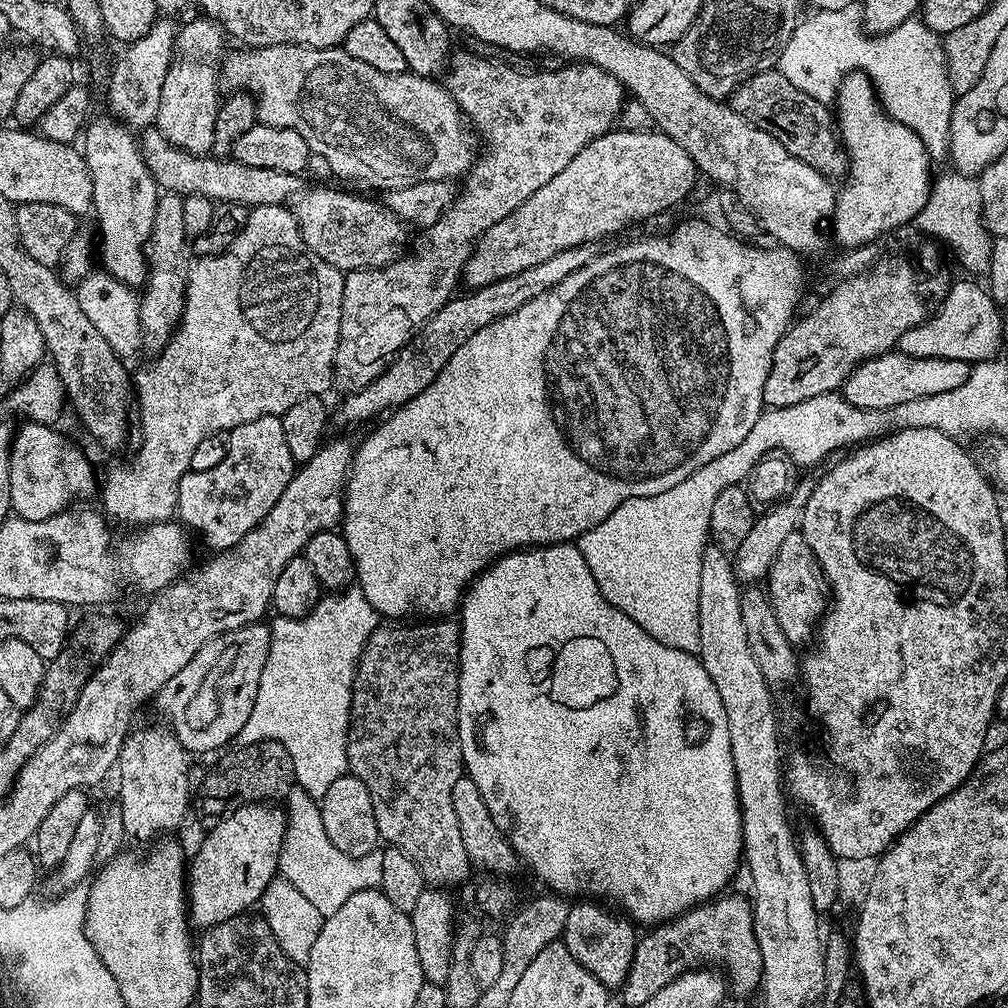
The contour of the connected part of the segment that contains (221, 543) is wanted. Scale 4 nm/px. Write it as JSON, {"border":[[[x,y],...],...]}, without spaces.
{"border":[[[263,416],[234,426],[227,433],[226,443],[226,458],[222,458],[218,466],[201,472],[190,470],[178,486],[179,523],[193,533],[196,531],[206,547],[216,548],[212,550],[227,550],[242,542],[242,538],[274,510],[274,502],[282,498],[282,490],[286,490],[298,467],[290,454],[290,446],[286,446],[279,416]]]}

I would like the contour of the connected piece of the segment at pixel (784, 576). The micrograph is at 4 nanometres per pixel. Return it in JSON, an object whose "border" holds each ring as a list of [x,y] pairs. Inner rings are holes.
{"border":[[[797,530],[789,534],[778,549],[774,566],[770,566],[766,577],[766,591],[772,602],[774,614],[778,614],[778,623],[786,638],[794,646],[807,645],[813,639],[818,625],[830,604],[830,585],[816,560],[810,542],[806,542],[803,532]]]}

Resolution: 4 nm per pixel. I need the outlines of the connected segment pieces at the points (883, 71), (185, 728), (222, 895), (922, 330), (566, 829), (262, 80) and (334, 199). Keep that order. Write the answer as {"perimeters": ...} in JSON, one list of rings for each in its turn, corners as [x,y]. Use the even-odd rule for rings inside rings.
{"perimeters":[[[[859,7],[816,10],[811,14],[813,16],[805,15],[797,23],[780,55],[778,69],[787,81],[828,106],[835,101],[836,90],[848,73],[865,72],[876,87],[884,111],[902,122],[902,126],[914,130],[933,161],[945,159],[957,93],[952,91],[948,77],[948,59],[941,33],[930,30],[923,19],[913,18],[886,34],[870,38],[864,30]]],[[[264,622],[247,624],[232,632],[215,636],[156,693],[154,705],[156,704],[157,710],[168,719],[165,720],[167,727],[171,728],[185,752],[212,752],[215,748],[223,749],[235,741],[238,730],[242,730],[242,726],[246,726],[246,718],[250,718],[250,710],[254,710],[254,698],[258,698],[258,682],[262,678],[262,666],[266,664],[271,637],[271,627]]],[[[272,802],[263,804],[247,804],[241,808],[235,808],[227,816],[221,816],[216,824],[208,832],[208,837],[200,844],[196,857],[191,857],[190,871],[186,876],[186,891],[188,894],[188,914],[193,925],[197,929],[212,928],[218,922],[226,922],[226,918],[245,915],[251,906],[259,905],[264,897],[266,886],[277,879],[280,866],[280,851],[282,850],[282,838],[286,812],[283,807]]],[[[963,278],[949,287],[940,307],[918,326],[902,334],[898,350],[914,358],[958,358],[969,362],[995,360],[1001,355],[1000,343],[1006,339],[997,301],[983,283]]],[[[575,543],[545,544],[519,552],[507,552],[499,560],[495,560],[486,571],[481,572],[472,581],[458,609],[459,615],[464,615],[460,624],[460,677],[458,678],[458,734],[462,742],[462,758],[466,775],[478,786],[482,799],[486,802],[486,810],[490,810],[490,818],[494,818],[494,826],[502,830],[502,834],[512,843],[521,861],[528,863],[528,868],[545,884],[545,889],[559,894],[564,898],[603,898],[611,902],[623,915],[637,925],[655,926],[683,916],[685,912],[713,898],[719,897],[724,888],[732,880],[736,867],[741,867],[744,851],[744,835],[742,834],[742,818],[740,817],[740,795],[736,789],[736,771],[734,758],[730,754],[730,722],[726,722],[726,706],[722,706],[722,698],[714,682],[710,682],[710,674],[706,674],[706,666],[702,666],[699,655],[686,650],[674,650],[646,634],[634,618],[622,614],[618,606],[606,602],[602,590],[598,590],[598,582],[594,582],[594,574],[590,574],[590,566],[586,566],[586,558],[582,558],[579,547]]],[[[275,44],[265,48],[244,46],[239,50],[241,52],[229,51],[223,57],[223,83],[227,87],[229,84],[229,89],[243,90],[255,96],[256,119],[259,123],[275,128],[298,130],[298,134],[302,134],[302,138],[306,138],[309,153],[322,154],[329,162],[333,177],[338,178],[338,176],[341,176],[344,180],[385,180],[385,185],[388,188],[401,188],[402,186],[410,186],[427,180],[447,180],[463,177],[474,163],[474,157],[478,152],[477,141],[474,139],[473,133],[466,127],[465,117],[462,115],[460,107],[454,102],[454,98],[449,94],[447,87],[435,79],[418,76],[415,72],[409,71],[386,74],[382,70],[374,70],[374,66],[366,66],[366,62],[358,62],[358,58],[350,58],[350,54],[346,54],[343,47],[340,46],[335,48],[307,48],[301,44]]],[[[328,186],[318,187],[322,188],[316,188],[313,192],[305,191],[294,204],[302,242],[306,242],[306,246],[310,246],[310,250],[314,250],[318,258],[322,258],[330,266],[339,268],[341,272],[347,274],[363,268],[384,268],[405,255],[409,247],[407,244],[410,228],[403,220],[396,217],[391,208],[380,202],[375,204],[374,201],[367,200],[364,196],[355,196],[352,192],[339,192],[336,188],[324,188]]]]}

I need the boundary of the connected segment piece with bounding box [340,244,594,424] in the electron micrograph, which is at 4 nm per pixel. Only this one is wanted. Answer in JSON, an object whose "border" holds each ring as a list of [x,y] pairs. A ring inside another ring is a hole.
{"border":[[[590,244],[562,250],[562,254],[554,254],[554,258],[549,258],[547,262],[541,262],[539,266],[530,266],[530,270],[522,270],[522,274],[514,274],[490,286],[469,291],[467,293],[469,296],[457,295],[447,300],[417,330],[411,342],[396,353],[391,363],[381,371],[380,376],[374,378],[374,382],[370,382],[370,386],[357,392],[349,392],[343,397],[344,401],[340,404],[341,418],[348,424],[360,424],[363,420],[375,421],[410,402],[415,396],[422,394],[422,390],[426,390],[426,386],[430,386],[434,378],[438,378],[442,366],[446,366],[446,362],[454,358],[454,350],[458,350],[458,346],[462,346],[466,338],[478,334],[482,326],[490,326],[490,322],[506,314],[514,314],[514,310],[518,310],[518,306],[526,306],[530,298],[558,286],[562,278],[570,278],[574,270],[589,264],[593,255],[594,248]]]}

